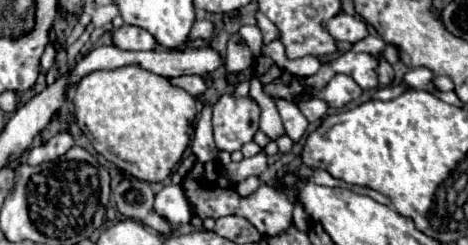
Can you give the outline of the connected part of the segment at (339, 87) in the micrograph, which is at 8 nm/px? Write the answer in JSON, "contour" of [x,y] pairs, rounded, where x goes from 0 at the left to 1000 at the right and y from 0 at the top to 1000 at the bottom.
{"contour":[[[716,306],[694,363],[673,371],[656,355],[656,380],[665,380],[669,396],[690,404],[707,445],[729,445],[737,437],[746,412],[763,404],[776,371],[767,363],[767,347],[759,347],[759,331],[741,306]]]}

